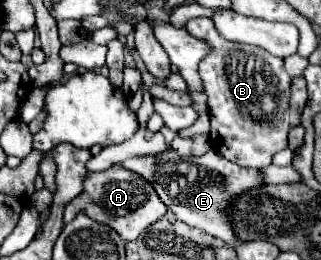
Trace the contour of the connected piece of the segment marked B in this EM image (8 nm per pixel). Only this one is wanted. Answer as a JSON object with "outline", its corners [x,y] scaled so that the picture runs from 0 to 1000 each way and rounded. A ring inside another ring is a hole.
{"outline":[[[598,69],[579,85],[579,115],[629,154],[648,154],[667,185],[654,215],[642,215],[623,254],[623,300],[636,315],[636,346],[648,369],[654,415],[654,554],[667,577],[698,592],[717,623],[773,646],[829,646],[847,623],[847,600],[897,562],[897,385],[903,385],[903,315],[910,300],[885,269],[885,231],[773,169],[735,169],[685,146],[654,69]]]}

